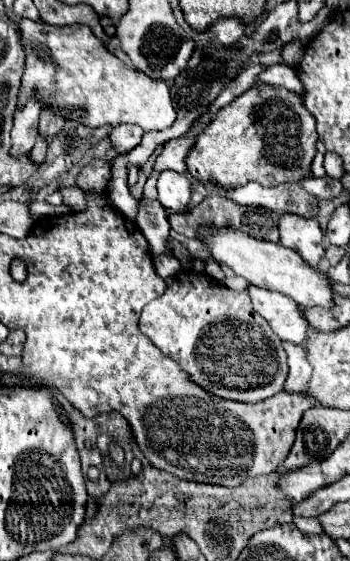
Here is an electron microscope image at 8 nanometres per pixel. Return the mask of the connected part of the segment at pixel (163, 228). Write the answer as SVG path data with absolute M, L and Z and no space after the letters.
M145 197L139 199L139 211L137 211L135 225L147 239L149 251L153 257L173 255L169 247L169 223L165 217L165 209L157 201L149 201Z

